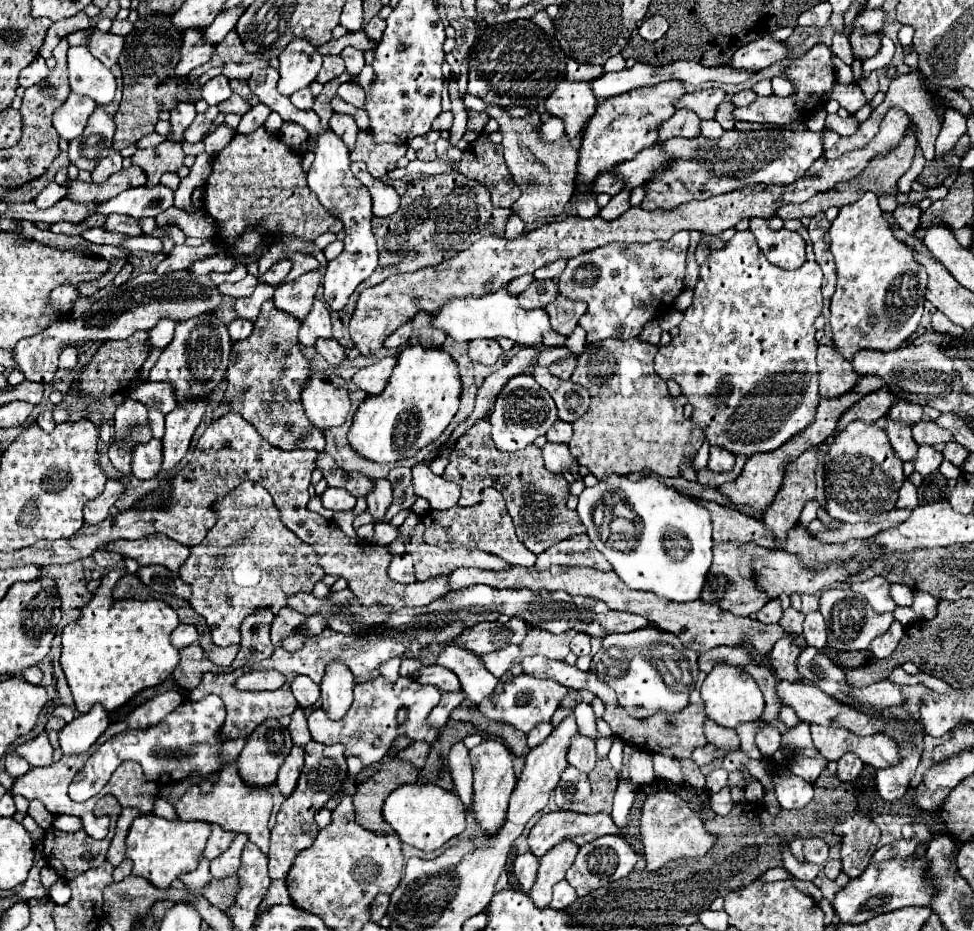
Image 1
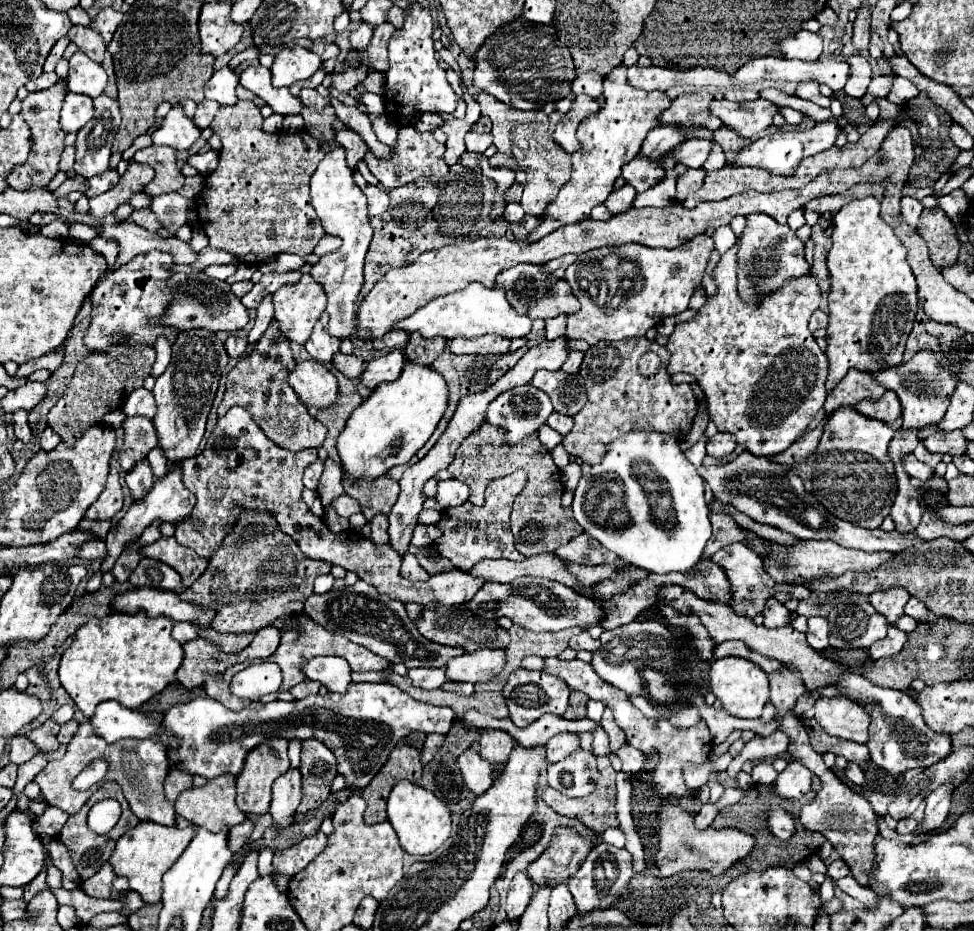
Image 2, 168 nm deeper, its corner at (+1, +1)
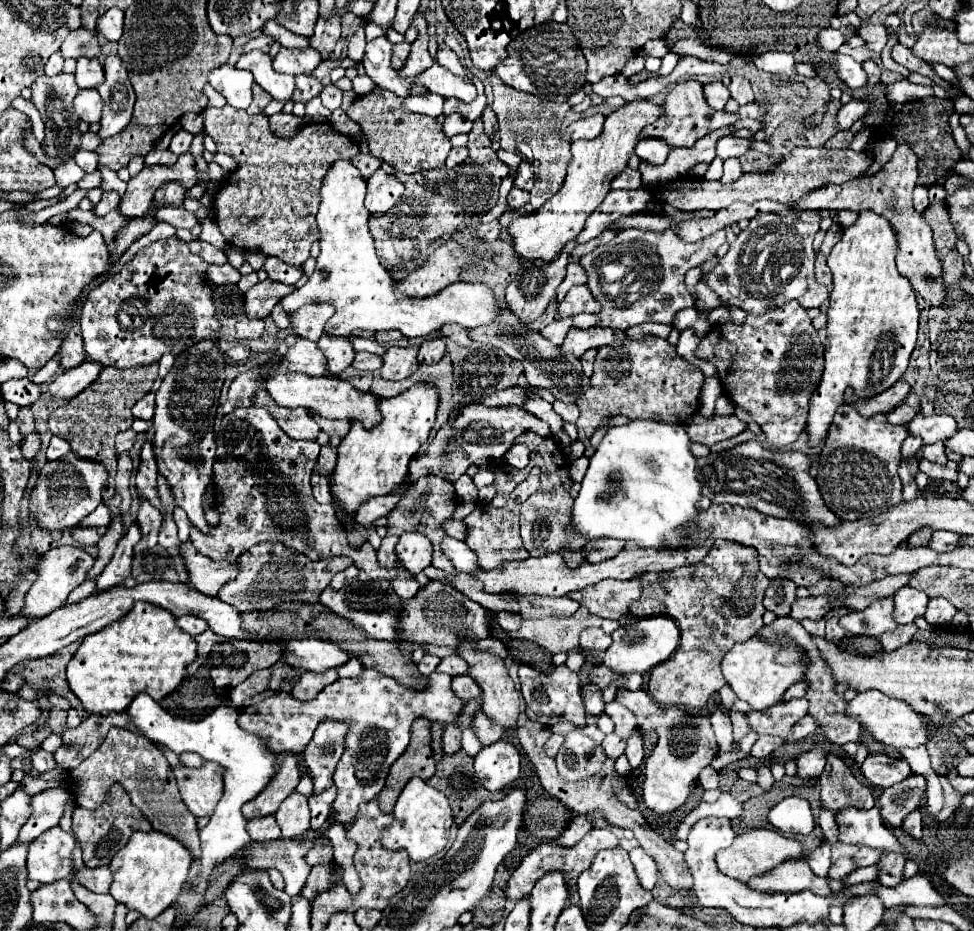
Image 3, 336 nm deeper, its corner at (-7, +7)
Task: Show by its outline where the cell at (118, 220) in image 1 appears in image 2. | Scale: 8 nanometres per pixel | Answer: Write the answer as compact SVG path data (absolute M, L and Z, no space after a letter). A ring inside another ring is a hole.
M143 208L143 210L135 210L133 214L131 214L131 218L139 224L139 226L143 226L143 228L147 228L149 232L157 232L159 228L161 228L161 222L157 220L157 216L149 210L149 208Z

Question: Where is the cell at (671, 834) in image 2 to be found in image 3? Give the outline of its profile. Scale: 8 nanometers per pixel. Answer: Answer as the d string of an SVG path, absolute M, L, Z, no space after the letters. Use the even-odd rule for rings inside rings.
M747 828L735 836L735 840L729 848L717 852L715 862L717 862L719 872L723 872L735 880L747 882L751 876L757 876L765 870L771 870L773 866L777 866L789 858L791 860L803 858L803 846L799 840L785 838L777 830L769 830L769 828Z

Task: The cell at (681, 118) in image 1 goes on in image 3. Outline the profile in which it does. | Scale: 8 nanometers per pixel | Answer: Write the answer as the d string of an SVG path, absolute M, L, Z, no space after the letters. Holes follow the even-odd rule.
M641 138L641 142L637 144L635 154L649 164L663 164L669 150L671 148L661 138Z

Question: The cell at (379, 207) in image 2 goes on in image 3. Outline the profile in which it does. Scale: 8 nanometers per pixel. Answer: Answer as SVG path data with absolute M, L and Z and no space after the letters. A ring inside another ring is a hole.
M377 170L367 180L365 206L371 214L385 214L387 210L391 210L393 204L399 202L403 190L405 190L403 184L395 176L385 174L383 170Z

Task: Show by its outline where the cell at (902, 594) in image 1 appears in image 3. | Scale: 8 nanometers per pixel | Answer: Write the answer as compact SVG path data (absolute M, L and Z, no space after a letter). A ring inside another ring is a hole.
M929 598L925 620L931 626L947 626L951 624L951 618L955 616L955 606L947 602L945 598Z

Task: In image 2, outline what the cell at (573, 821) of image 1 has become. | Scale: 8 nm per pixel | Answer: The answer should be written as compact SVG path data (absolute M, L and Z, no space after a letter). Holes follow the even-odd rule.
M561 826L557 828L555 840L535 862L529 864L527 874L533 880L535 886L557 886L561 882L567 882L569 876L573 876L587 854L591 852L591 844L575 834L571 828Z

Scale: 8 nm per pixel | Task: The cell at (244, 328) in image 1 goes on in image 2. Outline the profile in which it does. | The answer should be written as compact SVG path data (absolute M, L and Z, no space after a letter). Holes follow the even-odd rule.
M229 336L225 342L225 350L227 350L229 358L241 358L243 352L247 350L247 342L237 338L237 336Z

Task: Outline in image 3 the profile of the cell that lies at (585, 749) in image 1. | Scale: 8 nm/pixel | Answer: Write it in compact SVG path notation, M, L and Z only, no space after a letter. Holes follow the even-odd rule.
M553 734L553 736L547 740L547 744L545 744L545 752L547 752L551 758L555 758L557 752L559 752L559 748L563 746L563 742L565 742L565 738L563 738L561 734Z

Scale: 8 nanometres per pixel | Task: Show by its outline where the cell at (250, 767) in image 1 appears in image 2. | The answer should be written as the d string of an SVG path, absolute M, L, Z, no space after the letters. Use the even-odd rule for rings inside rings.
M271 738L259 744L253 752L249 752L243 772L237 778L237 808L243 814L267 814L271 802L271 786L273 782L289 770L287 758L287 740L285 738Z

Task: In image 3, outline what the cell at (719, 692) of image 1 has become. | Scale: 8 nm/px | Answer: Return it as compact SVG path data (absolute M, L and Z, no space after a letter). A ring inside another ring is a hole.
M753 636L747 642L733 646L725 654L725 658L721 662L721 672L739 700L747 702L753 710L765 710L765 708L777 704L781 700L783 692L791 684L795 684L803 678L805 656L797 646L787 644L783 638L781 638L781 644L767 644L767 642L761 642L757 636Z

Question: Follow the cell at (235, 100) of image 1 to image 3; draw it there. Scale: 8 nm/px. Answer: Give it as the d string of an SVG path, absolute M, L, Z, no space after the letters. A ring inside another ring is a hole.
M233 106L205 108L201 112L205 120L205 132L215 140L217 152L225 152L237 160L237 168L227 176L221 188L213 196L215 222L225 240L243 250L259 250L265 256L277 256L289 264L301 266L309 258L309 248L319 240L319 228L315 214L319 210L319 188L325 172L337 158L357 154L357 144L333 130L331 124L305 124L293 138L279 138L269 130L269 118L259 114L247 114Z

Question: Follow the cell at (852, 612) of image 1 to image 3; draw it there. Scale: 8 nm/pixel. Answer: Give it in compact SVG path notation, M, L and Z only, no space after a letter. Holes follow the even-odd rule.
M881 598L869 604L861 612L847 612L839 618L839 626L849 634L865 634L879 638L881 634L893 630L897 624L893 622L893 598Z

